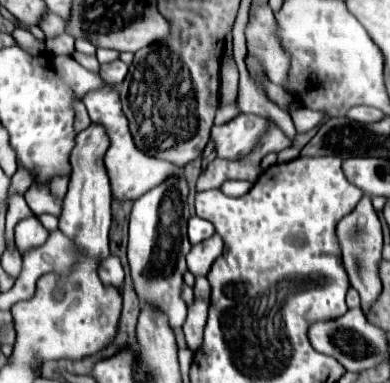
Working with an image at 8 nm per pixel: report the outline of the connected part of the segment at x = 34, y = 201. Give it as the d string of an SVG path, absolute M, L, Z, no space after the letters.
M31 184L29 190L23 194L29 208L33 210L35 216L39 214L53 214L53 216L59 216L61 214L61 198L55 198L49 190L49 186L35 186Z

